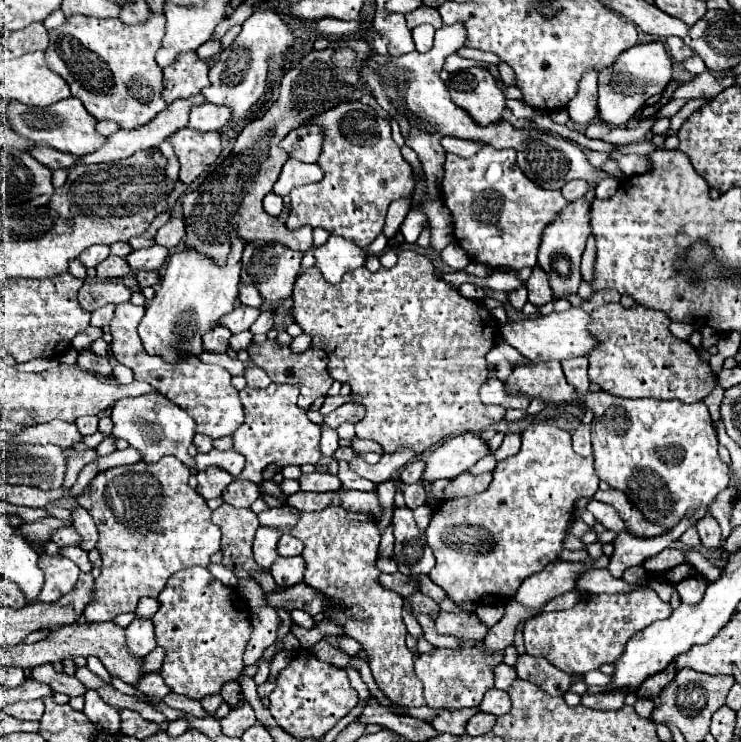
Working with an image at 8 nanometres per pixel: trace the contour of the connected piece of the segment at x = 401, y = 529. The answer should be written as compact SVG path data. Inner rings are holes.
M408 507L394 509L392 529L396 537L394 559L406 565L412 573L430 573L434 567L434 555L424 541L424 533L416 527L414 515Z

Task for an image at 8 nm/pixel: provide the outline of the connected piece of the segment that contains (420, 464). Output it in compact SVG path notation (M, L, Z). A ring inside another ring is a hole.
M414 459L410 465L406 465L406 467L400 471L400 479L402 479L404 483L418 483L418 481L422 479L424 467L426 467L424 461Z

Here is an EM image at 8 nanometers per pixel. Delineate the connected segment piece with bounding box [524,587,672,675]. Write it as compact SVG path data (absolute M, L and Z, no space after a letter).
M650 587L612 595L582 595L580 601L566 611L540 613L528 619L524 627L524 643L528 655L544 657L560 671L572 671L572 675L588 673L604 663L618 661L632 635L658 619L670 617L670 613L670 603L662 601Z

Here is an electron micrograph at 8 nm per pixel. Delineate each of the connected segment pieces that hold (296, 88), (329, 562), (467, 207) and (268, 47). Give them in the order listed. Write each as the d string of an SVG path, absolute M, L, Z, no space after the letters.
M360 19L360 31L350 37L352 47L356 51L356 63L352 69L338 69L332 63L332 51L312 51L304 57L296 67L292 67L280 85L280 99L272 103L272 107L264 113L262 119L250 121L242 133L236 137L232 153L206 177L206 181L192 193L182 195L182 209L184 209L184 223L186 223L186 237L188 247L198 249L210 255L218 265L224 265L230 243L230 231L238 231L244 241L262 239L262 241L278 241L296 251L308 251L312 245L312 227L300 227L290 231L280 217L270 217L264 207L262 199L274 187L274 181L280 175L288 153L280 147L280 141L312 117L340 105L360 101L364 95L370 95L366 81L360 77L360 69L364 61L374 53L368 41L374 39L374 31L368 19Z
M332 505L324 511L302 513L298 525L290 533L306 545L302 553L306 559L304 583L334 601L334 609L326 615L342 625L346 635L356 639L368 653L372 675L384 695L400 707L426 705L422 681L414 673L414 655L404 643L408 635L402 621L404 599L378 583L380 571L376 569L376 559L380 533L376 521L366 513L352 513Z
M482 147L468 159L446 155L442 197L452 213L454 239L470 259L514 271L536 265L544 227L568 205L562 191L542 189L520 171L514 149L498 151L494 147Z
M258 7L254 15L242 23L242 31L234 39L234 43L220 53L216 65L210 69L210 85L202 89L206 101L232 107L232 119L226 125L228 129L242 125L248 109L264 93L268 59L276 53L288 51L292 45L294 45L294 33L274 7Z

